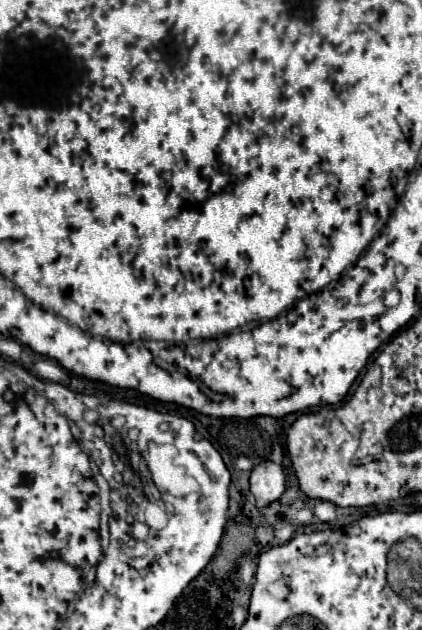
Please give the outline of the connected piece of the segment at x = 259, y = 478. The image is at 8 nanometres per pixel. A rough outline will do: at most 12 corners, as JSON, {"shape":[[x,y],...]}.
{"shape":[[264,461],[252,469],[250,493],[260,509],[280,499],[286,477]]}

